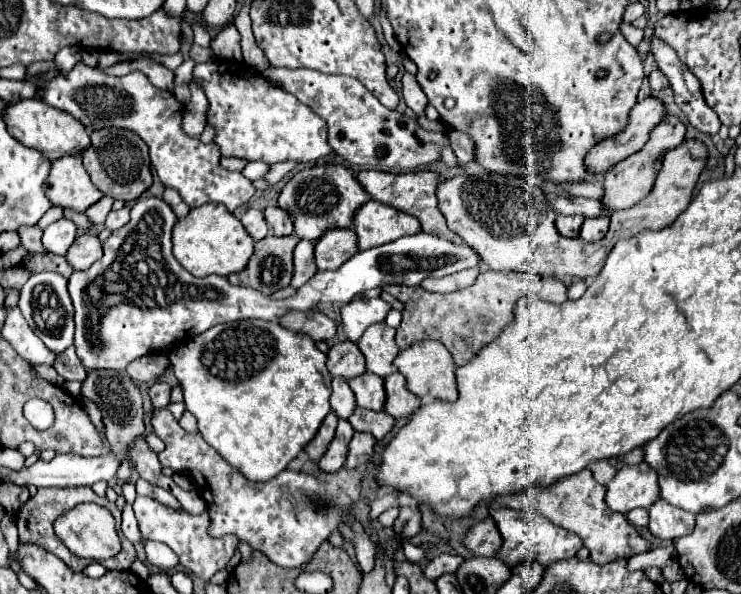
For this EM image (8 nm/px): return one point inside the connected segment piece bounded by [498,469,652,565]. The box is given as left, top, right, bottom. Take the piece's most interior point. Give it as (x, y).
(577, 503)

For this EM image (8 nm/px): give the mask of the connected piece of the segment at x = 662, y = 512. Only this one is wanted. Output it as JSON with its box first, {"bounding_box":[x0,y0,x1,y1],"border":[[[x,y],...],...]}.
{"bounding_box":[650,499,694,539],"border":[[[658,499],[650,509],[650,531],[654,537],[660,539],[676,539],[694,531],[694,515]]]}

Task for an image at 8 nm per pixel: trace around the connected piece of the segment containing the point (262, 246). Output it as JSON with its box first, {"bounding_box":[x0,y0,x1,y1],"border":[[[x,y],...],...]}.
{"bounding_box":[228,235,300,295],"border":[[[268,235],[254,245],[254,255],[242,273],[228,275],[232,285],[246,285],[264,295],[290,285],[294,275],[292,251],[300,239],[296,235],[276,237]]]}

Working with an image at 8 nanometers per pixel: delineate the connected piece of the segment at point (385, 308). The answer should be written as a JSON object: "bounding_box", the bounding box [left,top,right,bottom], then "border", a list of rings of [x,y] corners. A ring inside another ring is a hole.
{"bounding_box":[342,297,390,343],"border":[[[380,297],[350,301],[342,307],[342,329],[346,337],[356,343],[370,325],[384,321],[390,309],[390,303],[386,303]]]}

